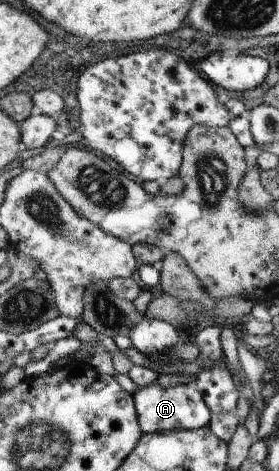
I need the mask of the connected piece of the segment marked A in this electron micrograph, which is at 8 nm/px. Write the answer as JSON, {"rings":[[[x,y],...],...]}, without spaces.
{"rings":[[[156,382],[154,385],[137,387],[137,391],[133,391],[132,396],[142,434],[156,433],[157,431],[200,429],[208,426],[212,417],[211,411],[203,402],[201,393],[193,385],[185,384],[162,388]]]}

